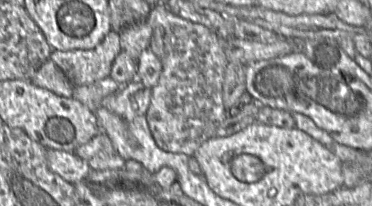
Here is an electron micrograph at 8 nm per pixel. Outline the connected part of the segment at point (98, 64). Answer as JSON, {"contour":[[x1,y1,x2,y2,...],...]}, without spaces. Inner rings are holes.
{"contour":[[110,31,93,49,52,50,49,59,73,86,84,86,108,77,112,63,120,52,119,35]]}

